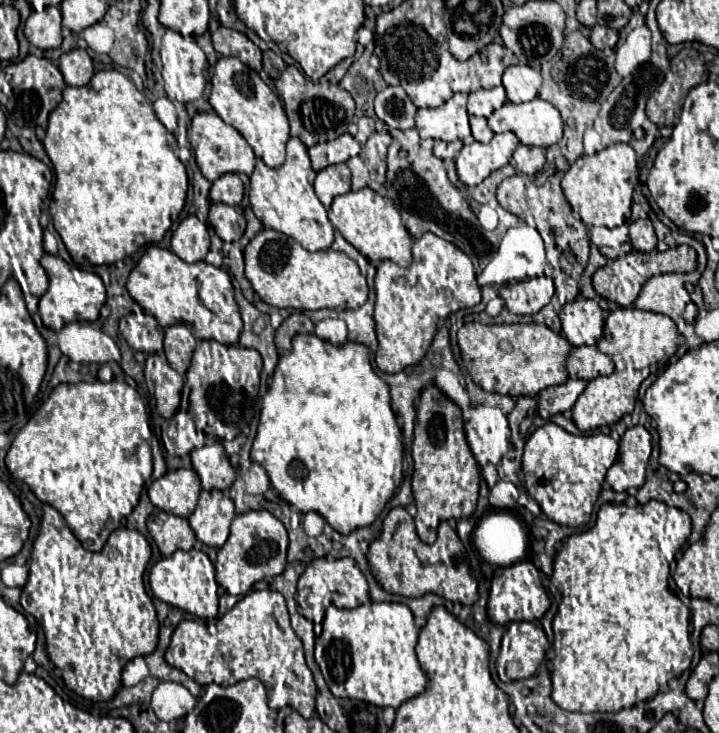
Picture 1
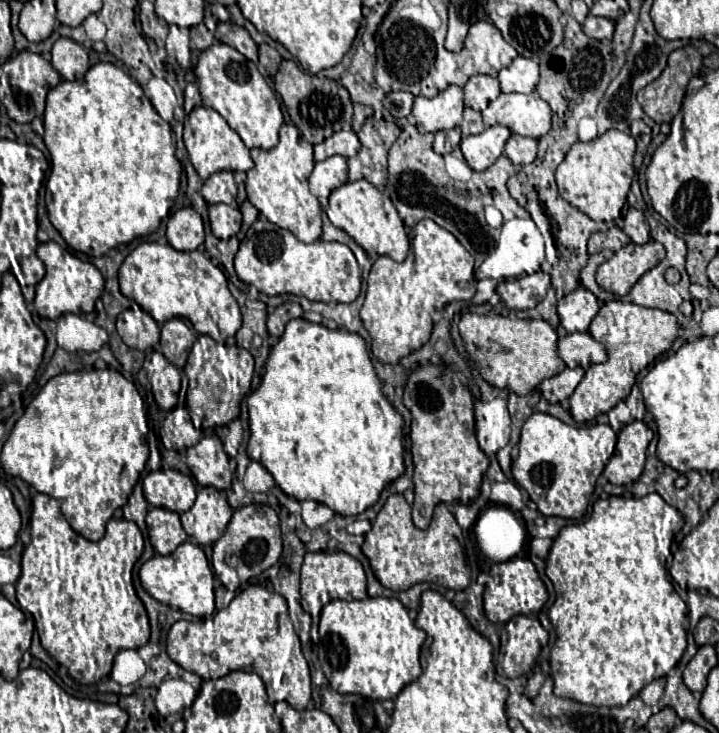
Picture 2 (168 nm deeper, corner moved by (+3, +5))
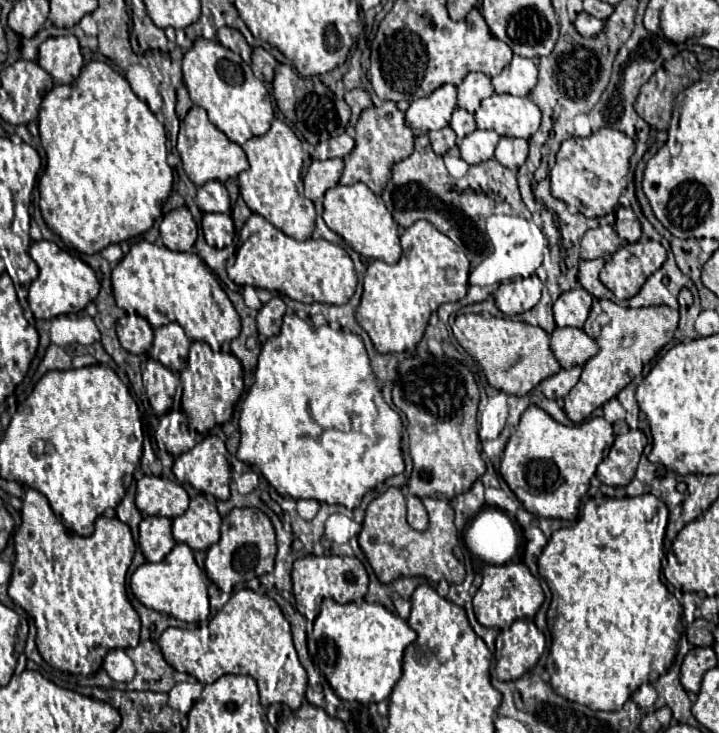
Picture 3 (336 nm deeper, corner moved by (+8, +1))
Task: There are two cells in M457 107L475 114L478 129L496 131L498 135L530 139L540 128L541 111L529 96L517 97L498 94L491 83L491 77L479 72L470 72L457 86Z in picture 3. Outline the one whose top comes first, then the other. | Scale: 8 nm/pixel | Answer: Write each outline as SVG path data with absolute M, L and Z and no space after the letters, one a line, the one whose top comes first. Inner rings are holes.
M470 72L457 86L457 107L475 114L480 108L481 101L494 93L495 89L489 75Z
M495 92L481 101L480 108L475 112L475 121L478 129L528 140L540 128L541 111L529 96Z

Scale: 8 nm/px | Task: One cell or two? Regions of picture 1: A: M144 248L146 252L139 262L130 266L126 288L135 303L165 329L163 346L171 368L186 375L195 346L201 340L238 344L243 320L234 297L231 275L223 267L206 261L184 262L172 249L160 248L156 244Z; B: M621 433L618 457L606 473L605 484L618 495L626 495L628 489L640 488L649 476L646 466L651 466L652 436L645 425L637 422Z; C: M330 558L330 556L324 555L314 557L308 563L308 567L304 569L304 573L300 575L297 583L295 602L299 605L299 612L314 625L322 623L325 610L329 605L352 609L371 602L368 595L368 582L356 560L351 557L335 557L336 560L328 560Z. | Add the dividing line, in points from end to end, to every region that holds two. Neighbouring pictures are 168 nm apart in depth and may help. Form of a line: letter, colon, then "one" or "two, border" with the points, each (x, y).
A: two, border (164, 328), (174, 323), (185, 323), (198, 341)
B: one
C: one

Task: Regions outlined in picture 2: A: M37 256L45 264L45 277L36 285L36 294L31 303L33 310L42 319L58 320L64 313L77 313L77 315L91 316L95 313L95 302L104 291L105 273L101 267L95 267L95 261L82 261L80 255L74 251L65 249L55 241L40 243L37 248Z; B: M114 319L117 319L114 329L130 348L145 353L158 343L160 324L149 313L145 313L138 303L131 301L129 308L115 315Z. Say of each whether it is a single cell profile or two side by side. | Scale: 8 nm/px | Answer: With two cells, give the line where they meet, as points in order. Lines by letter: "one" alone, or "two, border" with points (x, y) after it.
A: one
B: one

